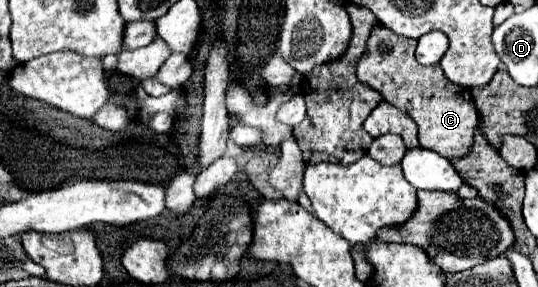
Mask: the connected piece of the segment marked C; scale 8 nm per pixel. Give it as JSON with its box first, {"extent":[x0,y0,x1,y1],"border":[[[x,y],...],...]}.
{"extent":[357,26,479,158],"border":[[[375,26],[367,42],[367,50],[357,62],[357,78],[377,90],[385,102],[409,112],[419,126],[421,148],[433,150],[445,158],[465,156],[473,144],[473,130],[479,124],[479,114],[471,100],[471,92],[449,82],[439,64],[421,66],[415,60],[417,40],[399,36],[389,28]]]}

